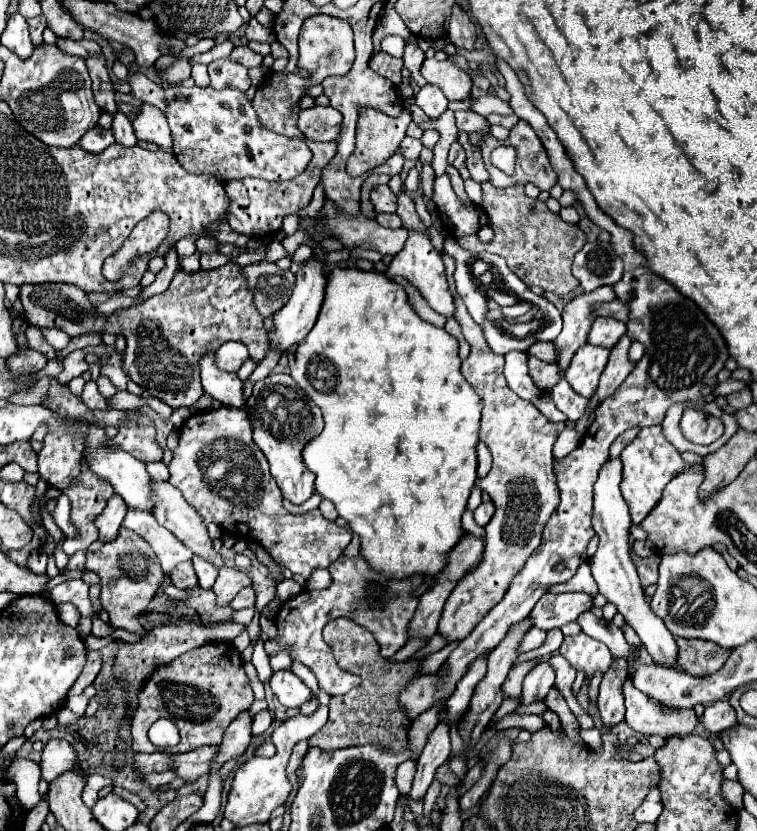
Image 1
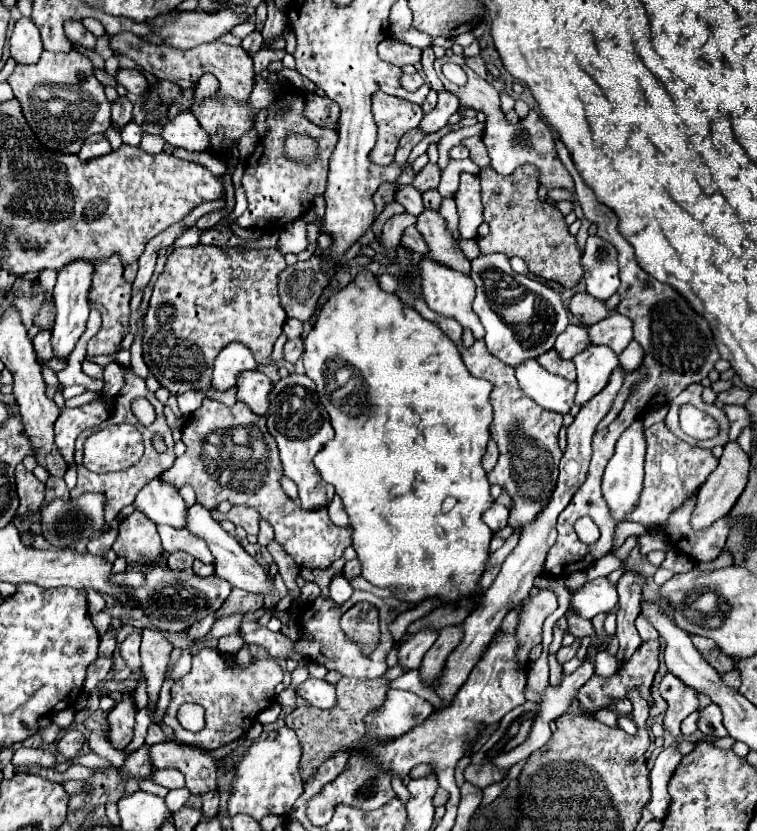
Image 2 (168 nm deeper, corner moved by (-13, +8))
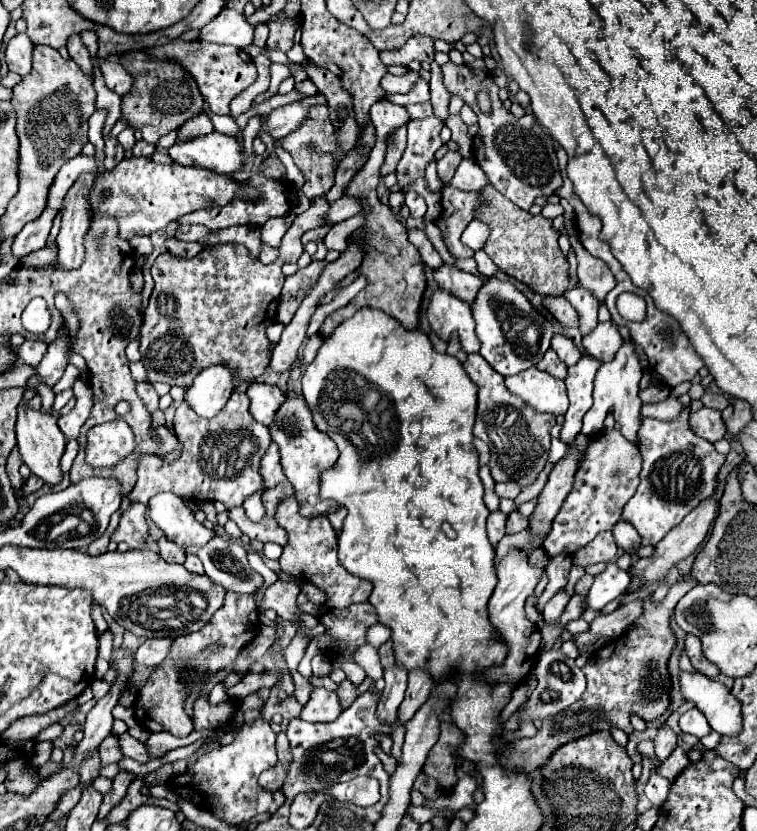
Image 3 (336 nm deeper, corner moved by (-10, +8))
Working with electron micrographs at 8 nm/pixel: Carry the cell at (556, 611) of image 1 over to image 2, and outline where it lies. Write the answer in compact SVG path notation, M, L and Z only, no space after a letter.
M596 578L576 590L572 594L570 604L578 610L582 618L594 618L600 612L610 612L618 604L616 584L612 584L608 578Z

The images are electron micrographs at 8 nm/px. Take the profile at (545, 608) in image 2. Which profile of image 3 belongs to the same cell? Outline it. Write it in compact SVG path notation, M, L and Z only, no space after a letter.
M555 556L555 558L549 558L549 564L545 568L547 572L547 578L549 578L549 584L547 588L543 590L543 594L539 596L539 602L537 602L537 612L541 614L543 612L543 606L547 604L549 598L553 598L557 592L561 592L567 584L567 578L569 578L569 568L573 566L571 562L571 556Z

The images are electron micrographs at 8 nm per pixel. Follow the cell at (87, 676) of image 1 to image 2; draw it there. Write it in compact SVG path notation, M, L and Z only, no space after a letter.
M98 658L92 664L92 668L88 668L88 676L86 676L86 682L84 682L84 690L86 692L92 692L96 688L96 684L106 678L110 666L112 666L112 660L110 658Z

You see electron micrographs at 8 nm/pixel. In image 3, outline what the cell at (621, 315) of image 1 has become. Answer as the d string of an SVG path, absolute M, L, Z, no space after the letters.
M549 296L543 300L545 308L565 326L565 328L577 328L579 320L577 320L577 310L569 304L569 300L565 296Z

